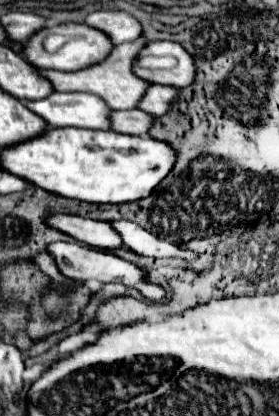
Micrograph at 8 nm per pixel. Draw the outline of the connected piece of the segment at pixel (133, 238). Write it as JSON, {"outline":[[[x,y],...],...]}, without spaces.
{"outline":[[[114,221],[112,227],[120,233],[124,245],[138,255],[146,255],[146,257],[154,257],[154,259],[176,257],[176,259],[184,259],[184,261],[192,261],[198,257],[198,253],[186,251],[174,243],[158,239],[156,235],[148,233],[146,229],[142,229],[140,225],[136,225],[132,221]]]}

